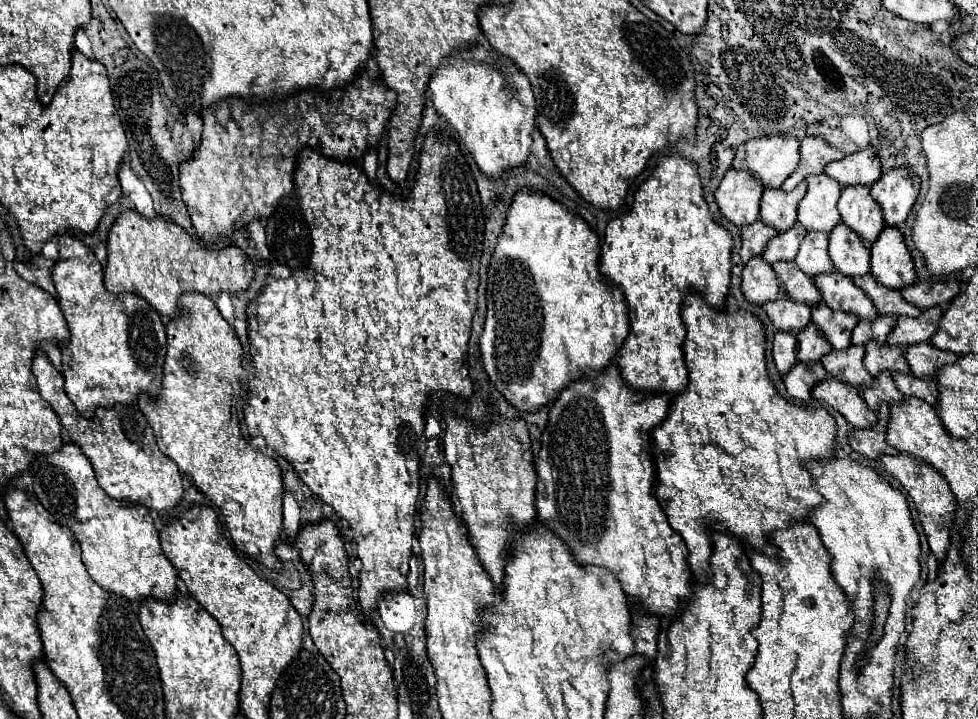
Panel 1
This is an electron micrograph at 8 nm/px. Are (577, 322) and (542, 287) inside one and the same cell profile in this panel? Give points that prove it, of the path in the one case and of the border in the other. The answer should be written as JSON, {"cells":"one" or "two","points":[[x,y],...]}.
{"cells":"one","points":[[568,304]]}

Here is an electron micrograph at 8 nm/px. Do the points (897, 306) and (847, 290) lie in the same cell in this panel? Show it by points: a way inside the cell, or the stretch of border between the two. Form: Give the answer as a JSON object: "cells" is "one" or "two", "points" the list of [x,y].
{"cells":"two","points":[[853,278],[855,285],[857,285],[857,287],[860,287],[871,298],[872,304],[875,304],[878,316]]}

